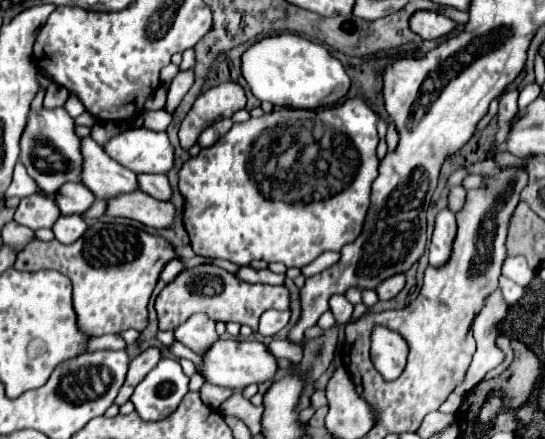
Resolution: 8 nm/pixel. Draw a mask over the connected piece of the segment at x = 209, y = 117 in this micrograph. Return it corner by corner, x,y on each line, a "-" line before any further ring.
222,83
202,93
180,125
178,137
182,149
196,145
202,129
210,127
214,121
230,119
236,111
244,109
244,105
246,93
238,83

